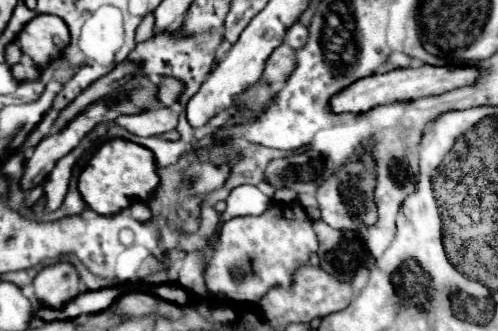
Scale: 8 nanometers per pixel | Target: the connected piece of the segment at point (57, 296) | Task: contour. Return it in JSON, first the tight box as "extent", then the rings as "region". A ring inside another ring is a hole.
{"extent":[34,262,80,308],"region":[[[58,262],[46,266],[34,278],[34,290],[38,302],[50,308],[62,308],[68,300],[78,296],[80,294],[78,284],[80,284],[78,270],[70,262]]]}

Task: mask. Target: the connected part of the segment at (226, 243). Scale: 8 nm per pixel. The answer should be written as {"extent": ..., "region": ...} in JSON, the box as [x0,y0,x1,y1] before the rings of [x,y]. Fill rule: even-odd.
{"extent":[206,204,318,302],"region":[[[272,204],[262,216],[238,216],[222,224],[220,242],[208,260],[206,284],[210,292],[222,292],[234,302],[254,302],[272,286],[292,284],[296,266],[308,262],[308,256],[318,250],[318,240],[312,222],[298,204],[298,210],[286,210],[286,204]]]}

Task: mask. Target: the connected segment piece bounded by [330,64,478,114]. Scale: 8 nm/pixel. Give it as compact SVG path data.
M424 64L420 68L398 68L398 70L384 72L384 74L372 74L372 76L356 80L348 88L344 88L340 94L332 96L330 110L334 114L362 114L362 112L368 112L370 108L376 108L382 104L396 104L396 102L410 102L410 100L418 100L418 98L438 96L438 94L450 92L454 88L472 84L476 80L476 76L478 76L478 68L474 68L474 66L446 68L446 66L428 66L428 64Z

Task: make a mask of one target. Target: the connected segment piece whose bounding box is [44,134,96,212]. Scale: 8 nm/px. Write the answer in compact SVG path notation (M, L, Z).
M90 134L88 140L74 148L68 156L64 156L56 166L54 170L48 174L48 180L44 182L44 208L46 212L54 212L60 208L66 192L68 192L68 182L70 182L70 176L72 176L72 166L76 164L76 160L92 146L92 142L96 140L96 134Z

